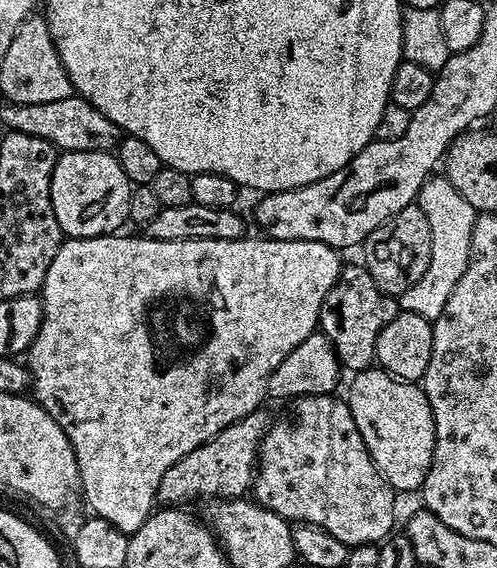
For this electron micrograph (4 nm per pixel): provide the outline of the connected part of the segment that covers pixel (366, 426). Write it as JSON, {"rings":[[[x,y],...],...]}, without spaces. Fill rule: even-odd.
{"rings":[[[376,365],[367,368],[366,371],[356,372],[350,379],[353,380],[349,383],[347,402],[351,409],[351,417],[355,417],[355,425],[367,445],[369,455],[373,458],[373,464],[377,466],[379,473],[388,481],[394,492],[420,492],[431,469],[435,449],[435,421],[431,405],[425,396],[424,386],[406,383],[404,379],[397,379]]]}

